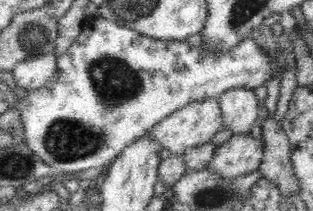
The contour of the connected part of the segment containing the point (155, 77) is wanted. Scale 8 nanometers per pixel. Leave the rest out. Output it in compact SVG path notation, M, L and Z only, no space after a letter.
M102 16L97 18L85 18L85 20L82 22L81 31L78 34L78 36L73 40L73 43L68 47L66 52L61 54L57 57L57 63L58 68L56 68L56 72L54 72L54 76L49 80L48 84L46 84L46 87L40 88L36 91L30 91L28 96L26 96L25 99L20 98L17 102L17 108L21 112L21 121L23 124L24 129L24 136L25 136L25 143L27 144L27 147L40 159L42 162L45 162L48 166L51 166L55 172L60 173L70 173L74 175L77 172L86 172L86 170L92 170L92 168L100 168L100 166L104 167L105 169L113 162L113 160L116 160L118 158L118 155L121 154L122 150L126 148L127 144L130 144L131 142L134 142L135 140L138 140L139 137L143 135L143 133L146 133L148 130L152 129L154 125L158 124L161 120L164 120L167 116L170 116L170 113L173 113L175 110L178 110L178 108L182 108L183 106L186 106L187 104L190 104L194 101L199 101L200 99L210 98L214 96L220 96L224 92L227 92L228 90L234 89L234 88L258 88L260 86L264 86L268 80L272 80L274 76L278 76L278 78L282 78L286 72L288 72L288 66L286 66L286 58L284 58L284 52L280 53L278 52L270 52L266 51L262 45L259 45L258 43L254 42L254 39L246 39L242 40L241 44L234 48L234 50L230 50L230 52L220 52L220 54L210 54L209 56L205 56L197 47L194 46L188 46L187 43L184 40L158 40L150 38L149 36L143 35L141 32L135 31L131 28L123 27L122 25L119 25L118 23L108 20L107 18L104 18Z

